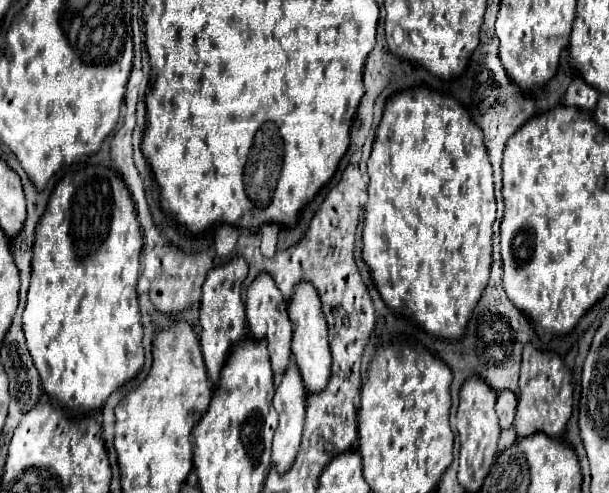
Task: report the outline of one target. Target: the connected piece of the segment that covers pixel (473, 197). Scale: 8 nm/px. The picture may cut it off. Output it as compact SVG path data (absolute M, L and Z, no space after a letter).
M415 87L393 95L377 129L369 157L369 199L363 225L363 261L371 271L381 299L403 317L413 317L419 327L439 339L459 339L491 269L491 235L495 221L493 169L483 145L481 129L471 121L463 105L427 87Z

